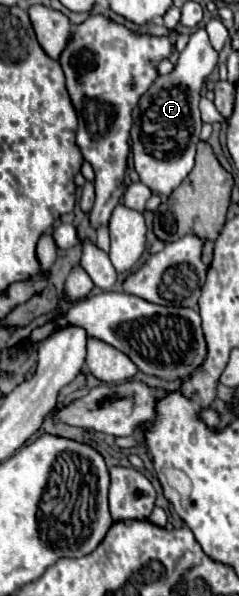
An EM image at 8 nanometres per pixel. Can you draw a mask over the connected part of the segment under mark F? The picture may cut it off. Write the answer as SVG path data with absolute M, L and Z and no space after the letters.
M204 27L190 35L186 49L178 55L174 71L158 75L154 85L140 97L138 109L132 111L130 147L134 155L134 169L140 181L158 195L170 195L194 167L194 153L200 141L200 97L206 79L218 63L218 53L208 41Z

